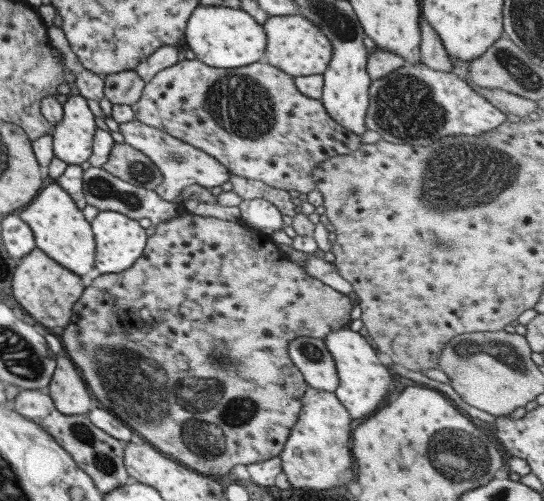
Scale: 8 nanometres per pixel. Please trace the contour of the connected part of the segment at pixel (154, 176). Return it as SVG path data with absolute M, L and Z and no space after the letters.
M124 142L113 144L101 168L130 185L144 189L153 190L162 181L162 174L152 160Z

